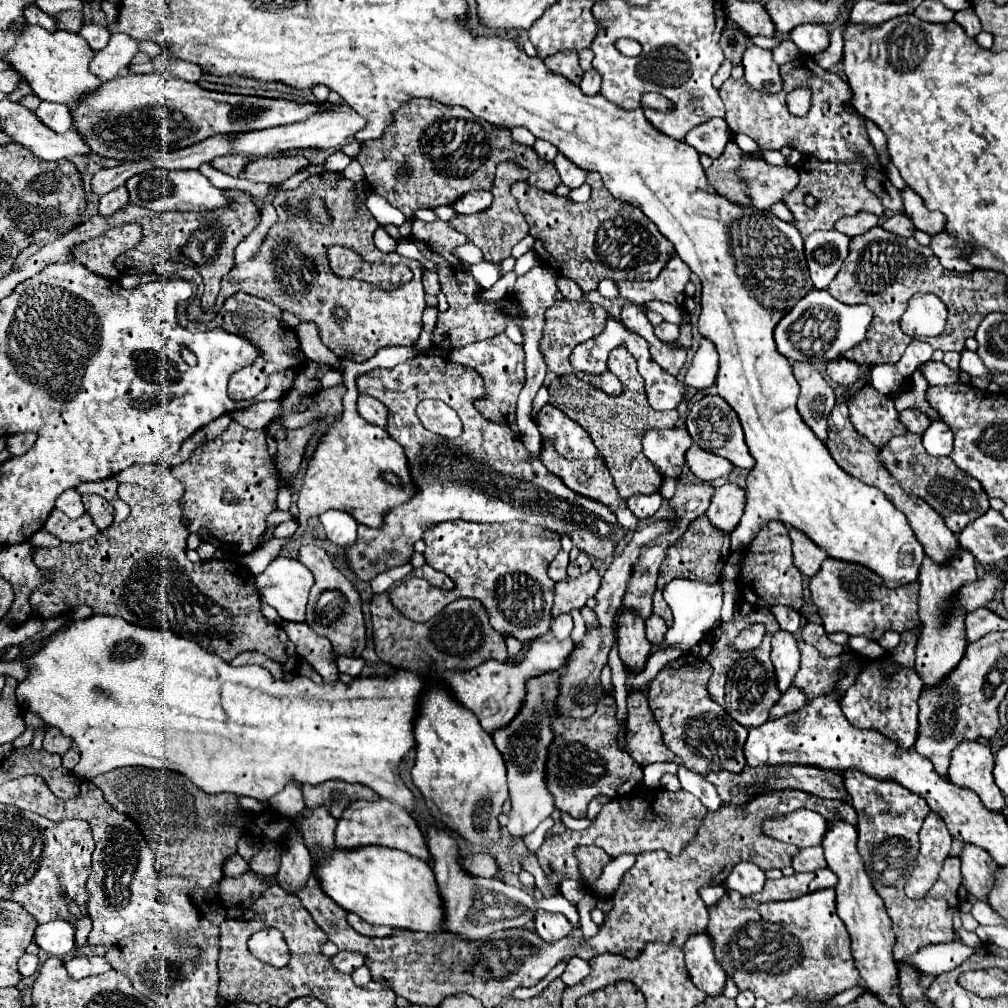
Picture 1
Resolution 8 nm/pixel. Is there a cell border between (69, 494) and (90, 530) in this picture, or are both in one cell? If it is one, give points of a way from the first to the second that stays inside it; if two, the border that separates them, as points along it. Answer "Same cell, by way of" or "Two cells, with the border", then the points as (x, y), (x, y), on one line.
Two cells, with the border (57, 506), (61, 512), (65, 513), (65, 516), (73, 520), (84, 516), (85, 512)

